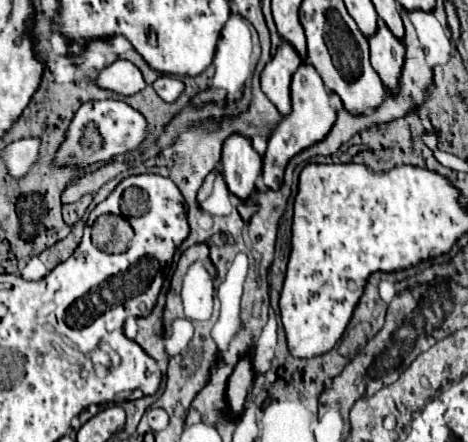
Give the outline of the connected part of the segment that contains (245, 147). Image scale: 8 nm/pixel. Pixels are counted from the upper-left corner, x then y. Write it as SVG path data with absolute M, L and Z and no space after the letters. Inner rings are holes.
M232 134L222 148L220 170L232 194L246 200L254 192L254 182L262 172L262 158L248 136Z

